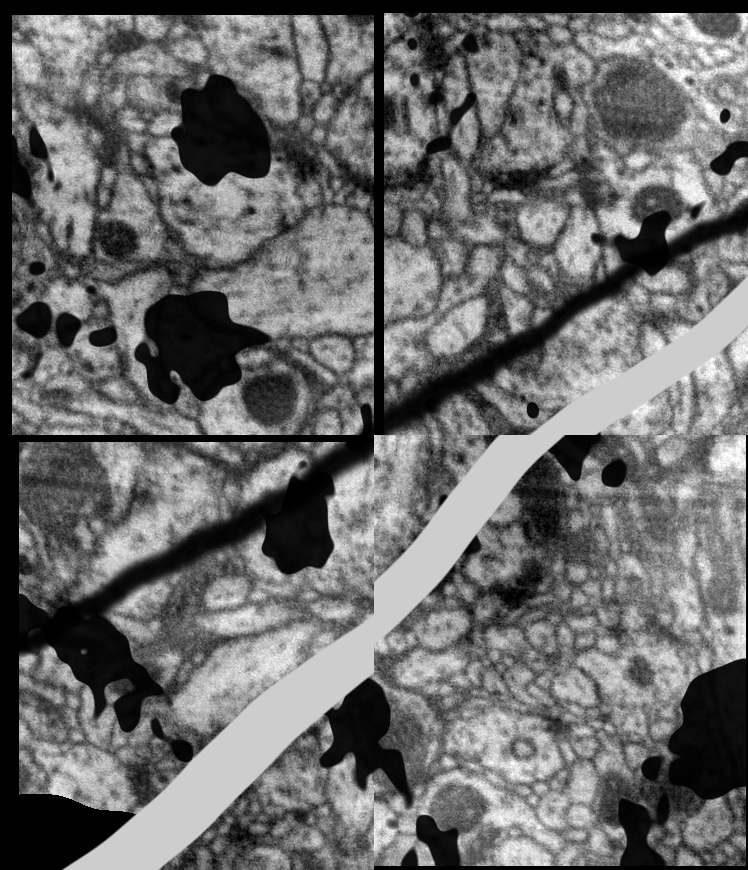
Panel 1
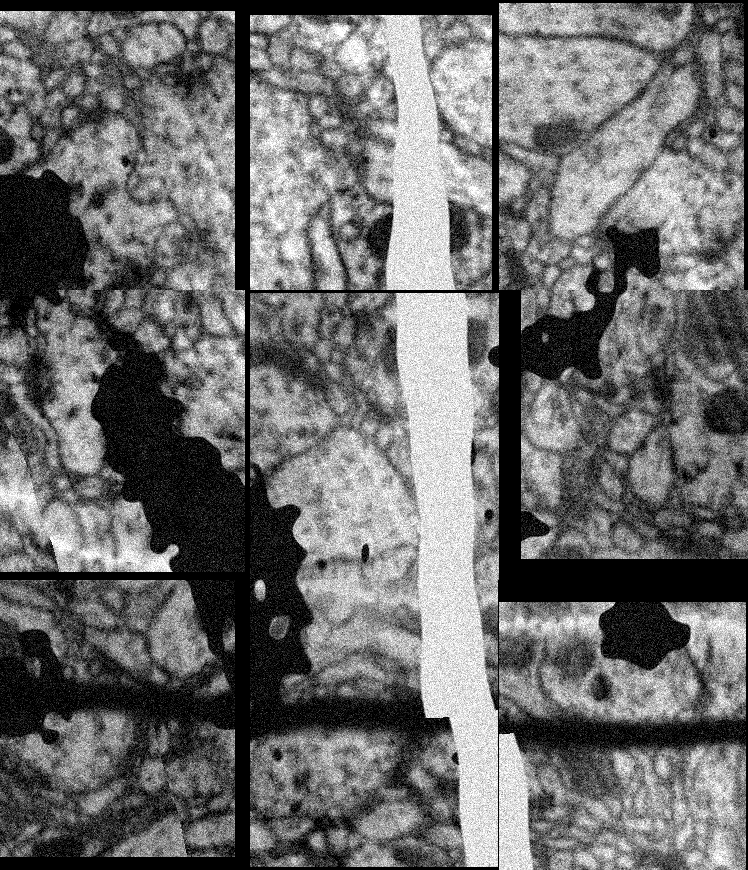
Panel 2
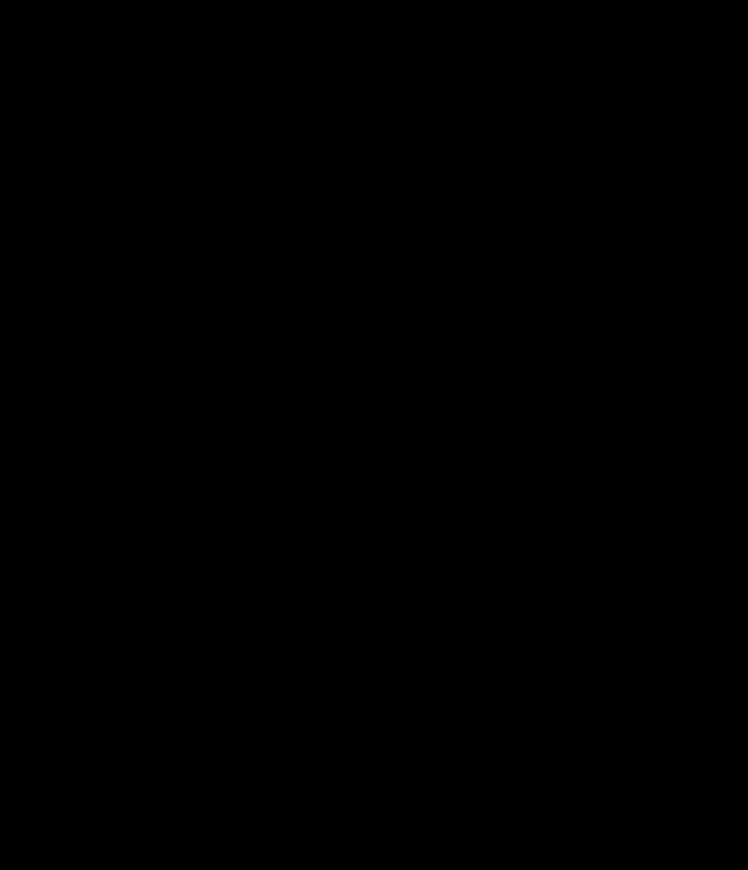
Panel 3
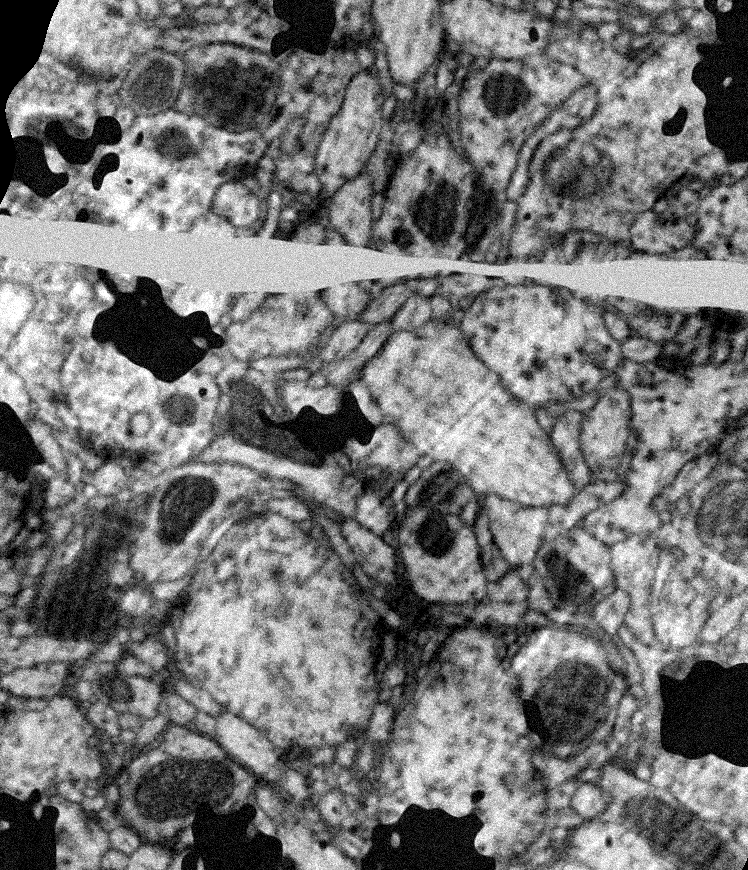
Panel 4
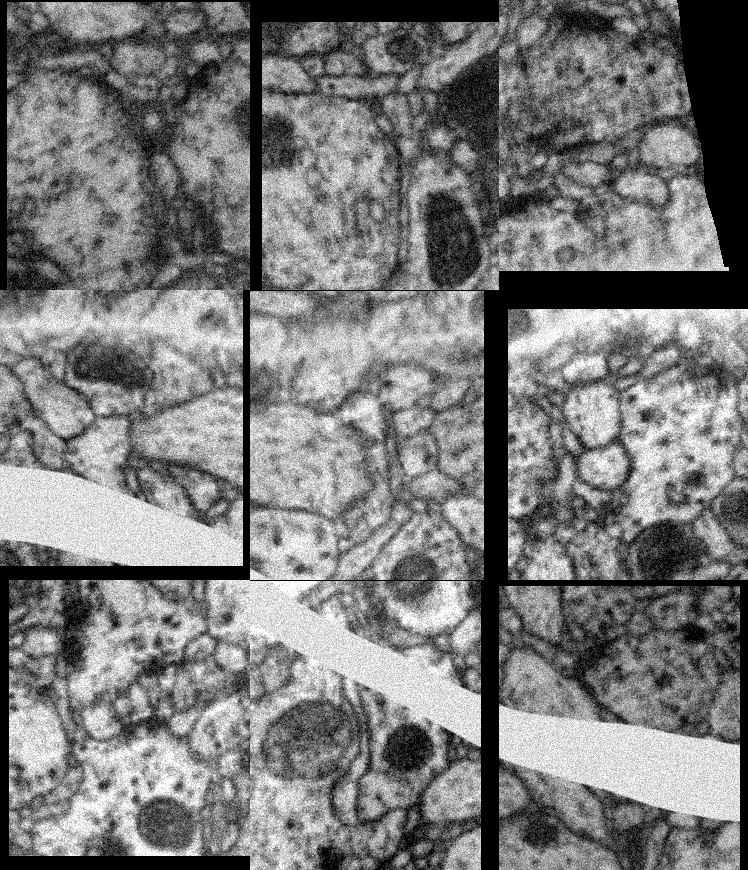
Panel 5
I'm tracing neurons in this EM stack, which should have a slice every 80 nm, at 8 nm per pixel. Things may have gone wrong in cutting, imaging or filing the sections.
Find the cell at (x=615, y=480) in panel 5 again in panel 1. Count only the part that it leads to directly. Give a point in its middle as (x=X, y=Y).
(x=539, y=224)

